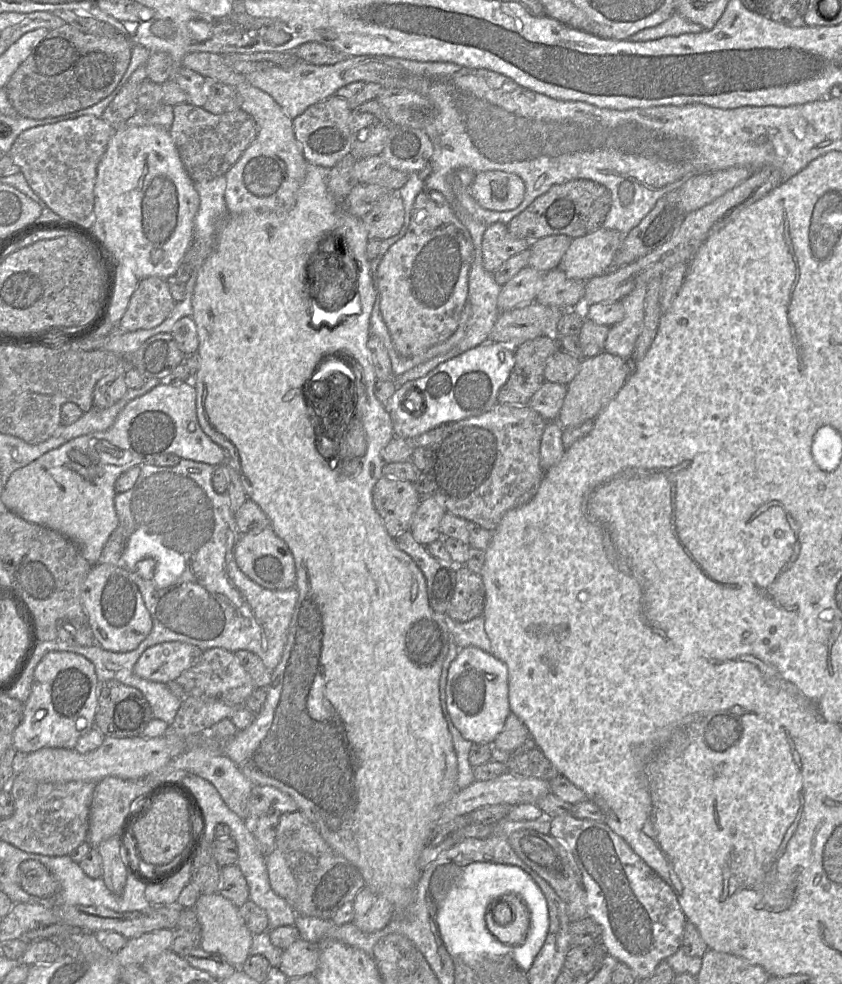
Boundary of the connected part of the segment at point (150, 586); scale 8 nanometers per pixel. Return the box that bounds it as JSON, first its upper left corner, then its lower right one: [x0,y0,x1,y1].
[8,459,298,724]

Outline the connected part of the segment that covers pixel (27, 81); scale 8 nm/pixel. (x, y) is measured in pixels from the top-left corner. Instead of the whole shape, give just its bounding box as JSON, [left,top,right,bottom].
[5,23,132,120]

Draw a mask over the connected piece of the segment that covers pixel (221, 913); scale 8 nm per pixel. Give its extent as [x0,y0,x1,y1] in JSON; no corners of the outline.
[195,893,253,968]

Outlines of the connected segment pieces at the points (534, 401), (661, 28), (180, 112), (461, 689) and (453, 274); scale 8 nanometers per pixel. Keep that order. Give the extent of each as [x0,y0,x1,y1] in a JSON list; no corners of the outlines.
[[528,382,566,422],[619,13,706,42],[169,102,257,182],[446,647,510,744],[377,189,473,358]]

